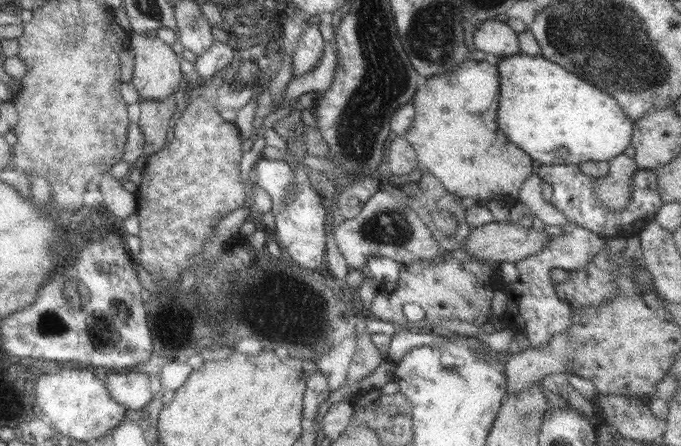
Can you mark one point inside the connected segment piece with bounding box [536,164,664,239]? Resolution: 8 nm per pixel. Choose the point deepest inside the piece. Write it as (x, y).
(573, 196)

